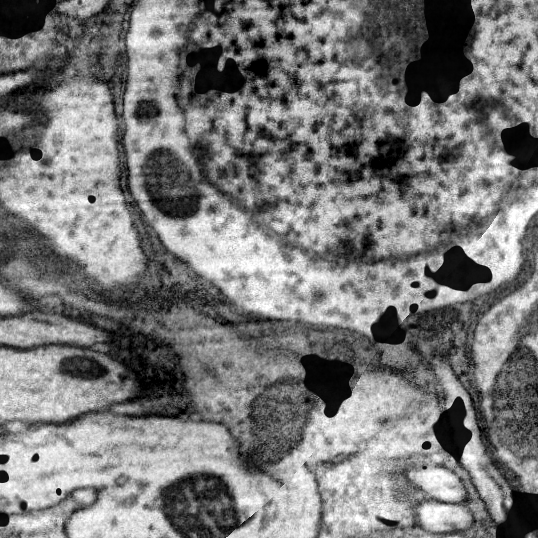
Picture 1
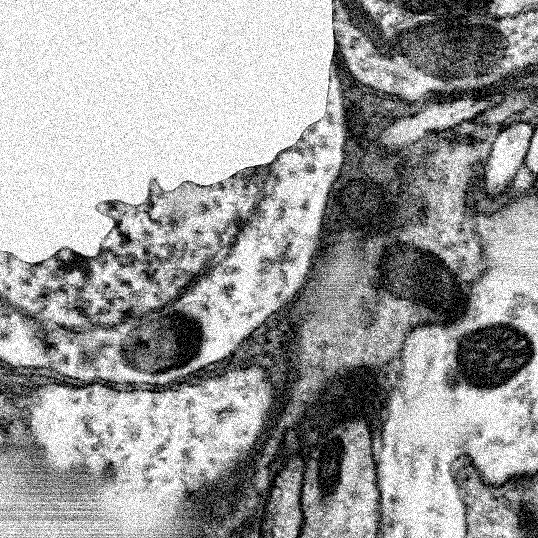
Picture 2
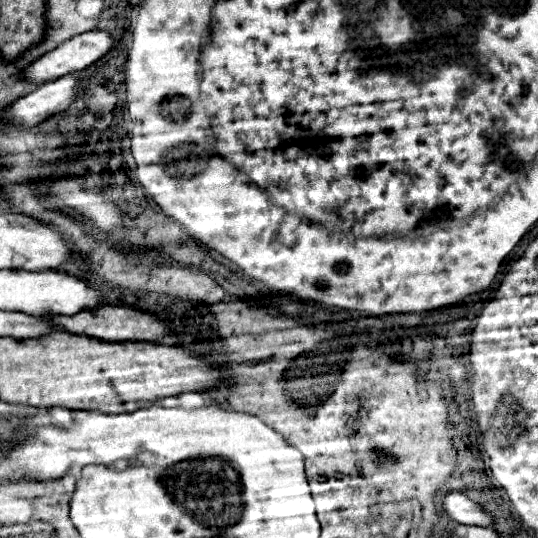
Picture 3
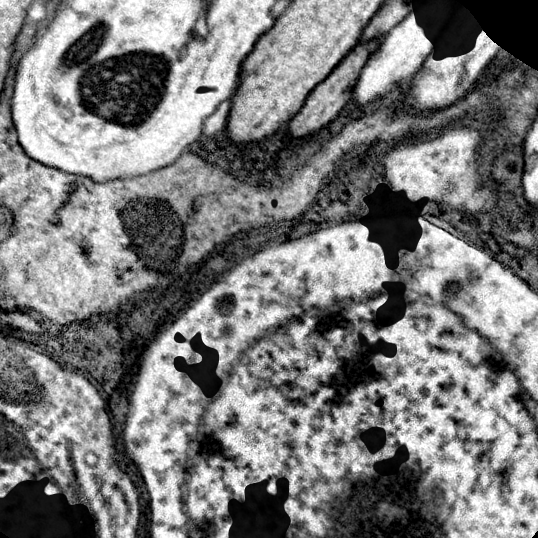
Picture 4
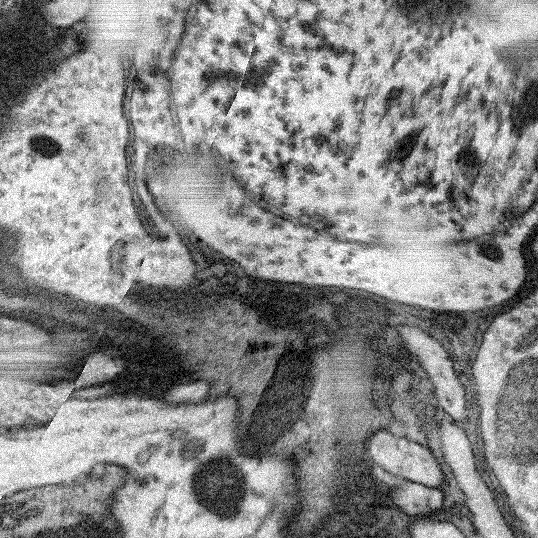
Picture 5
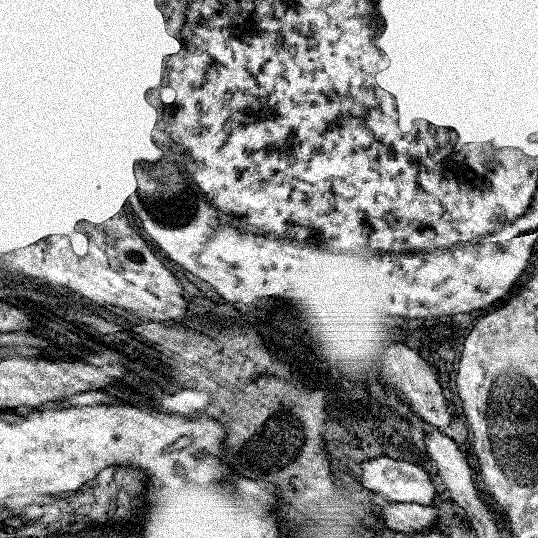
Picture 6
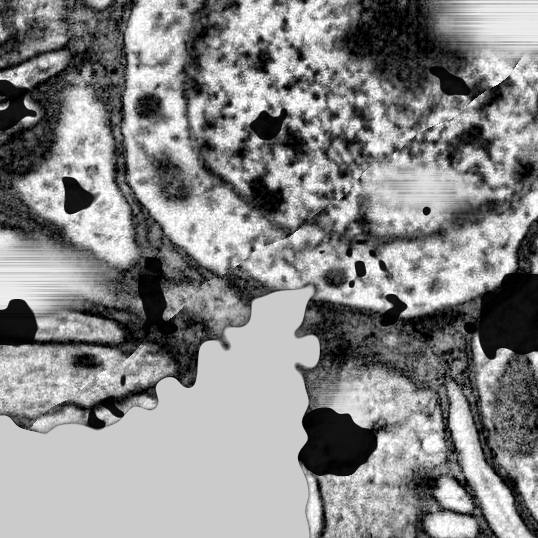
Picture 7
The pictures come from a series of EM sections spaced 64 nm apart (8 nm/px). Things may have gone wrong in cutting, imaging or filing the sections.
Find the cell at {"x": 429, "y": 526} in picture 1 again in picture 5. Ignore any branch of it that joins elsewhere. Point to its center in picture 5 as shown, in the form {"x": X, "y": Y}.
{"x": 416, "y": 499}

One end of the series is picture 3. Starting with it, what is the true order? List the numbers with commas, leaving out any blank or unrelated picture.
3, 4, 7, 1, 2, 5, 6

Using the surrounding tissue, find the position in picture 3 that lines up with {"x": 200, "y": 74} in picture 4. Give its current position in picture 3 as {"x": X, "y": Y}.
{"x": 152, "y": 440}

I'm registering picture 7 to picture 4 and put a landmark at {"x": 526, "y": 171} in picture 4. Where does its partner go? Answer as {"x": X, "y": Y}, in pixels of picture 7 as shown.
{"x": 30, "y": 125}

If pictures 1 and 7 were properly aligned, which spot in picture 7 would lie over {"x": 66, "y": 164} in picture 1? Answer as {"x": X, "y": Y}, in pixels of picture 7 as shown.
{"x": 68, "y": 158}

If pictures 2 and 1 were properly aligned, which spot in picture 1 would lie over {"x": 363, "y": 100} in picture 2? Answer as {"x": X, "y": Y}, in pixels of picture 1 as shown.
{"x": 459, "y": 328}

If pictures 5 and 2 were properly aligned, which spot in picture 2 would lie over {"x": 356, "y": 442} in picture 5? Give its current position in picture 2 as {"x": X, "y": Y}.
{"x": 484, "y": 219}

